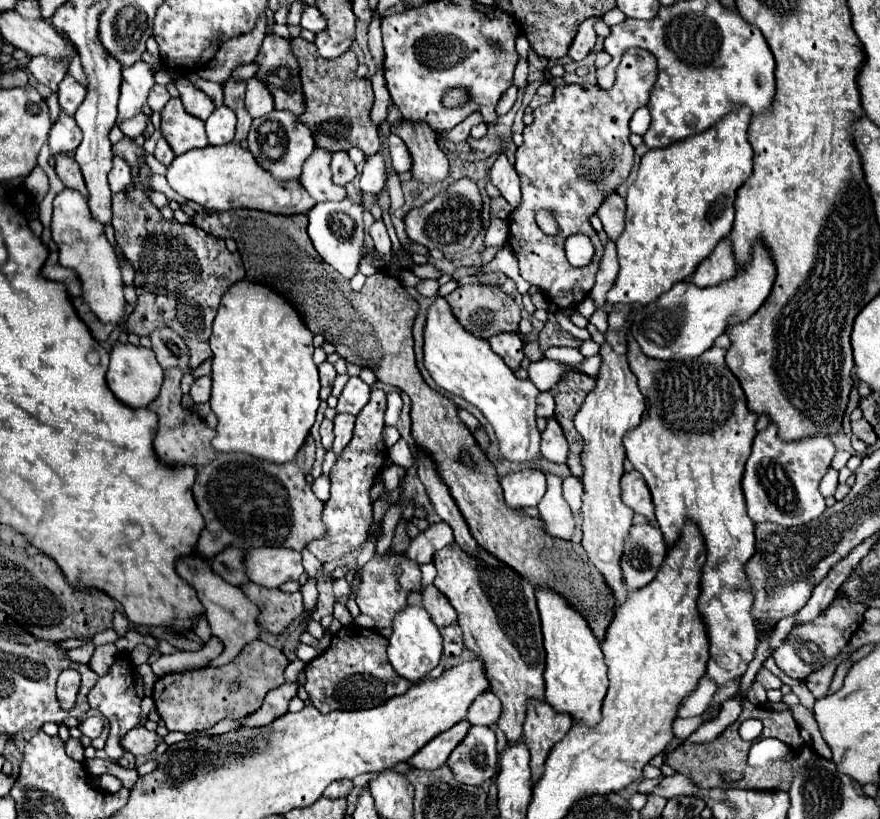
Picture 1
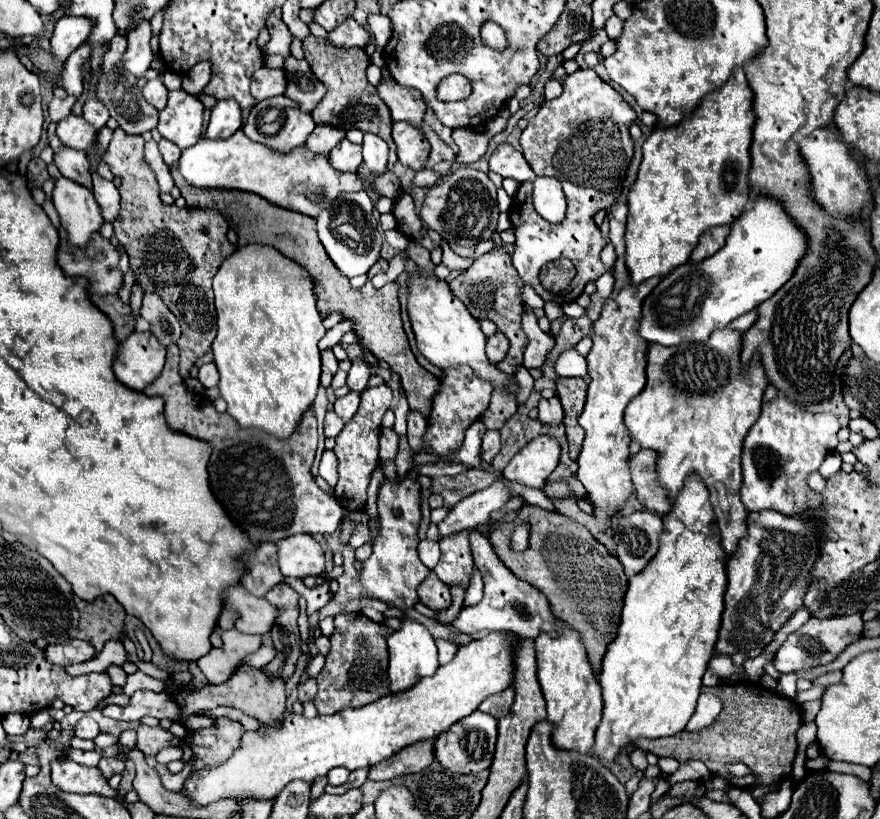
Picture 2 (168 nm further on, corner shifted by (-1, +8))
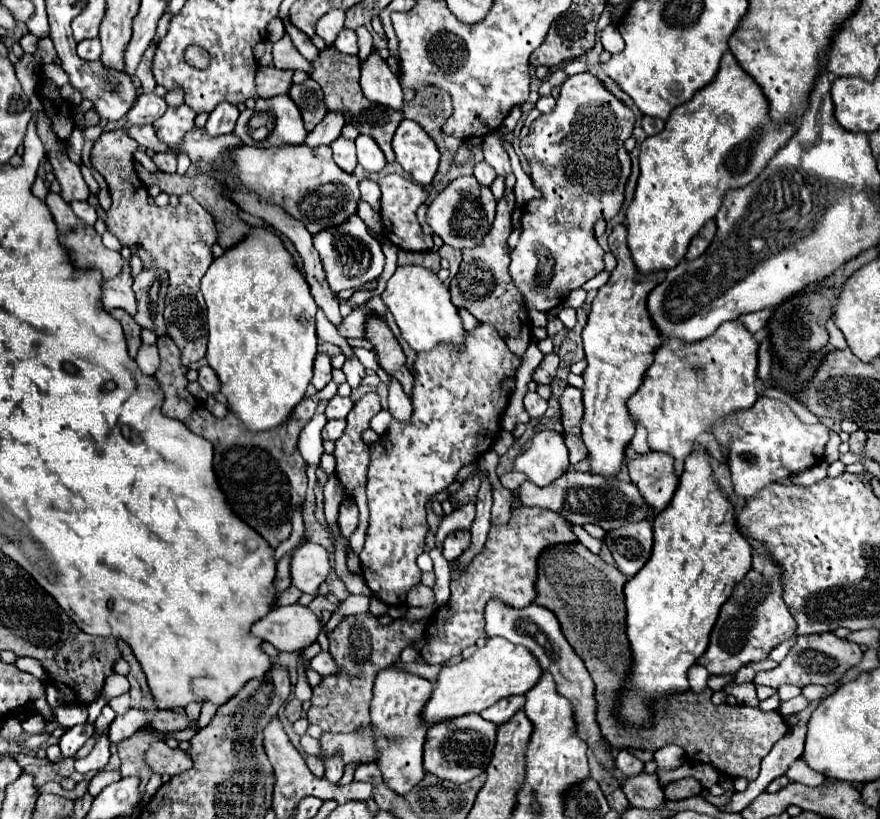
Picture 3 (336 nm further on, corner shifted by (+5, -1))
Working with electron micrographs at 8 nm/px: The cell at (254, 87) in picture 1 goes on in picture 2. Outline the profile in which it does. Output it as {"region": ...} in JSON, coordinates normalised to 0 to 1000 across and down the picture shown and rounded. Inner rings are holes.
{"region":[[[298,81],[286,90],[286,117],[291,122],[323,115],[323,110],[325,110],[325,90],[320,88],[320,83]]]}

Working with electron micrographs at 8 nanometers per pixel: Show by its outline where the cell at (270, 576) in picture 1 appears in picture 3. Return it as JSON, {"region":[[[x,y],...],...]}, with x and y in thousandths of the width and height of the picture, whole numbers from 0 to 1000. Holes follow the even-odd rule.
{"region":[[[343,663],[334,670],[330,683],[330,707],[336,719],[350,726],[361,726],[364,712],[375,700],[373,673],[359,663]]]}

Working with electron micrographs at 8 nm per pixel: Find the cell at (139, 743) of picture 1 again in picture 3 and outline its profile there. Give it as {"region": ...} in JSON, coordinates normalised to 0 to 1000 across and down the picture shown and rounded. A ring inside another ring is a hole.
{"region":[[[175,905],[168,917],[164,919],[164,929],[170,934],[177,944],[191,944],[200,946],[218,937],[216,924],[207,915],[193,915],[186,905]]]}

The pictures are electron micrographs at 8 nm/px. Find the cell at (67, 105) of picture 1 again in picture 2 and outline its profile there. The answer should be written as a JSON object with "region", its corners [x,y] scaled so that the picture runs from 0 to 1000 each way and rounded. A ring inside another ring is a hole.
{"region":[[[93,54],[91,59],[86,59],[86,63],[80,66],[80,71],[75,73],[75,81],[73,81],[73,90],[70,90],[70,98],[73,98],[73,110],[77,115],[84,115],[84,117],[91,117],[93,112],[93,78],[95,73],[102,71],[102,54]]]}

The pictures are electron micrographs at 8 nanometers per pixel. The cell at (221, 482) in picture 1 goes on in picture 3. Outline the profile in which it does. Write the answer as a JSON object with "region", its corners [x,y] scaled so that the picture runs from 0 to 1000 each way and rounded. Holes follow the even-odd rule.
{"region":[[[182,411],[180,414],[180,426],[182,426],[182,448],[175,455],[175,463],[180,473],[186,477],[186,495],[184,504],[189,509],[207,514],[218,529],[236,536],[243,543],[243,578],[248,585],[248,592],[252,602],[257,604],[257,612],[261,621],[291,651],[295,651],[309,670],[318,665],[320,661],[327,658],[332,648],[332,629],[336,621],[345,619],[348,609],[348,570],[350,565],[339,551],[339,534],[345,519],[355,512],[357,499],[361,490],[377,487],[382,482],[384,470],[373,468],[366,477],[361,477],[357,485],[348,485],[334,502],[327,514],[314,524],[300,526],[300,529],[282,529],[259,504],[255,512],[245,512],[230,490],[218,485],[211,477],[211,451],[205,446],[205,429],[200,426],[198,416],[193,411]]]}

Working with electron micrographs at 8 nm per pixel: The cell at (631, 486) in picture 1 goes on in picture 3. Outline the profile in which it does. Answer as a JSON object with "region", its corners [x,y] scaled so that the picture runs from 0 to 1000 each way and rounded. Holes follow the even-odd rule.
{"region":[[[739,551],[714,563],[714,575],[734,617],[743,626],[755,624],[770,592],[770,582],[764,578],[764,558]]]}

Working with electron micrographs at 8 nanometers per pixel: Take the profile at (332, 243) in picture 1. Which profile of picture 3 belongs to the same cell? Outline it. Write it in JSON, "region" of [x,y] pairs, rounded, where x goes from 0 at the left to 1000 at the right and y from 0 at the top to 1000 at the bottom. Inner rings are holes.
{"region":[[[400,263],[391,272],[359,284],[355,292],[359,306],[364,309],[370,331],[370,343],[380,358],[395,350],[409,353],[416,343],[432,338],[436,328],[436,309],[432,304],[432,297],[418,284],[416,272],[407,263]]]}

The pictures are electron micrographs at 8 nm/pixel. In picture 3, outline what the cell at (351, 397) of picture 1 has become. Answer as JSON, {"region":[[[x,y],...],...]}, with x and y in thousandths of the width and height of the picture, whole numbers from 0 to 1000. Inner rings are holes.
{"region":[[[405,436],[393,438],[393,443],[391,443],[389,453],[391,453],[391,458],[393,458],[393,468],[395,468],[400,475],[405,475],[405,473],[409,470],[409,465],[416,460],[414,446],[411,446]]]}

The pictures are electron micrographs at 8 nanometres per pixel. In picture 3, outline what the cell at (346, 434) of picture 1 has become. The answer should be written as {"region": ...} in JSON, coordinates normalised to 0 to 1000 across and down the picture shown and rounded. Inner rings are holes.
{"region":[[[380,485],[373,490],[373,497],[370,497],[370,509],[373,512],[393,512],[393,507],[398,504],[398,499],[402,497],[400,487],[395,485]]]}

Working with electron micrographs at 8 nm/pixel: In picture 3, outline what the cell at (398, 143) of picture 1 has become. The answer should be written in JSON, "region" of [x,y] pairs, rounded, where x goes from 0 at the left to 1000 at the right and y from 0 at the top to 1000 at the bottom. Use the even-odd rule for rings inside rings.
{"region":[[[457,145],[445,172],[450,197],[477,226],[486,226],[498,206],[500,187],[495,175],[466,145]]]}

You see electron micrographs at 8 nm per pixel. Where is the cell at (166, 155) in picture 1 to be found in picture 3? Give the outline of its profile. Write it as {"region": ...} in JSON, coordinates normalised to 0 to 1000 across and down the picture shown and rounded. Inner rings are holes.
{"region":[[[193,184],[177,187],[173,194],[175,194],[175,199],[177,199],[177,204],[182,209],[186,209],[186,211],[200,211],[200,189],[198,187],[193,187]]]}

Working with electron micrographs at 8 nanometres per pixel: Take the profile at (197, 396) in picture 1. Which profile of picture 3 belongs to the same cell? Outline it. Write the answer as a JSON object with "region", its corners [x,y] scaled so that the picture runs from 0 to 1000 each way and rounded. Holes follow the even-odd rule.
{"region":[[[230,448],[227,453],[225,453],[225,468],[227,468],[227,473],[234,477],[234,480],[245,480],[250,473],[248,473],[248,460],[245,460],[245,455],[239,451],[239,448]]]}

